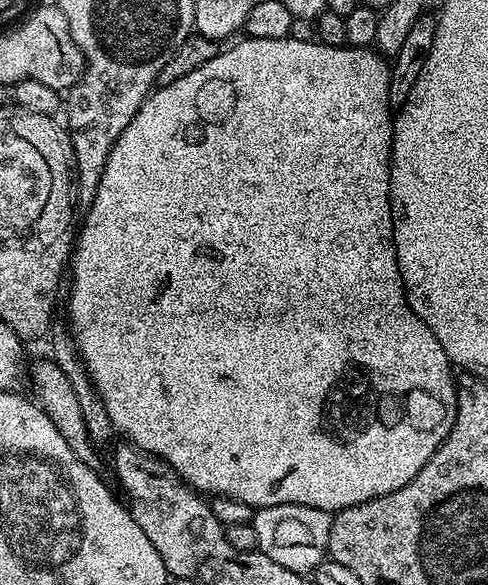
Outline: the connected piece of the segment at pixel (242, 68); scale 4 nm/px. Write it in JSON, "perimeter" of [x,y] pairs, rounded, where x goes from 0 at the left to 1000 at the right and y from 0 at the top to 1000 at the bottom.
{"perimeter":[[[502,62],[496,67],[496,72],[480,70],[480,79],[471,85],[455,84],[432,103],[424,103],[424,109],[400,116],[400,123],[383,123],[383,130],[367,130],[367,137],[324,145],[297,169],[285,191],[277,191],[268,212],[252,219],[244,239],[236,239],[227,267],[219,270],[219,280],[211,287],[195,342],[174,362],[174,381],[168,386],[164,381],[162,402],[145,431],[150,484],[141,489],[137,562],[150,573],[150,586],[158,590],[158,603],[174,621],[174,634],[182,639],[191,662],[211,684],[219,711],[227,711],[234,737],[242,744],[250,742],[256,747],[250,750],[258,757],[281,762],[287,769],[297,769],[340,790],[352,803],[363,805],[385,831],[395,832],[398,839],[420,848],[490,856],[527,872],[572,862],[613,862],[676,875],[709,872],[762,851],[793,848],[793,841],[809,841],[826,834],[826,827],[842,827],[842,821],[859,814],[867,793],[875,793],[875,786],[891,779],[891,773],[924,738],[936,709],[936,663],[922,615],[908,602],[900,581],[891,581],[891,568],[883,568],[883,561],[875,561],[875,554],[867,554],[867,547],[859,547],[859,540],[850,540],[850,533],[838,525],[814,450],[814,426],[805,409],[805,366],[797,361],[797,279],[805,274],[807,205],[797,179],[801,113],[770,84],[746,79],[666,79],[652,68],[623,74],[594,62],[576,67]]]}

